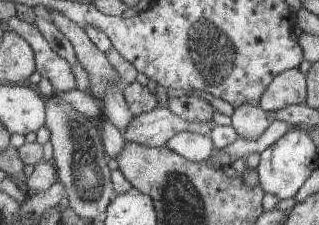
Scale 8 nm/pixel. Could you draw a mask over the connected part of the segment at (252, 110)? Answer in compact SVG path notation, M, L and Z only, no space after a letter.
M251 104L236 108L231 120L233 121L232 126L237 130L238 135L248 142L261 137L272 122L269 114L261 106Z

